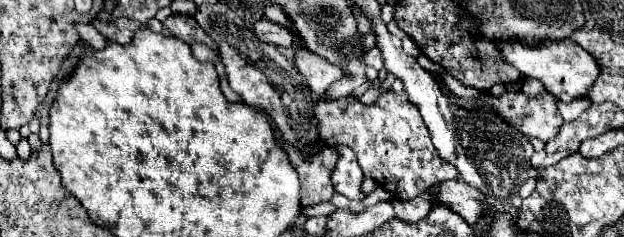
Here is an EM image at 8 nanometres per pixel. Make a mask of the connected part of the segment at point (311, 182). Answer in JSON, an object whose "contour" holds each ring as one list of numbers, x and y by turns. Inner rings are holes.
{"contour":[[275,129,275,141,279,147,285,149,293,169,299,173,301,179,301,205,317,205,321,201,329,201,335,193,331,185,331,169,339,161,339,153,333,147,321,145,321,151,317,157,311,157,311,161,303,161,303,153,291,145,287,145,279,137,279,129]]}

